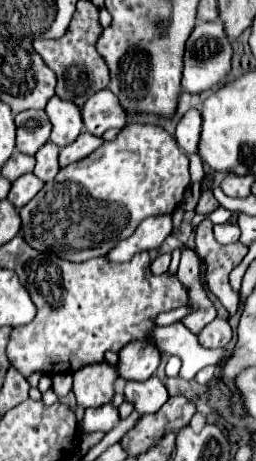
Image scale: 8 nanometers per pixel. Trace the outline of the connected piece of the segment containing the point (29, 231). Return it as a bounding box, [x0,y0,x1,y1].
[19,123,189,263]

